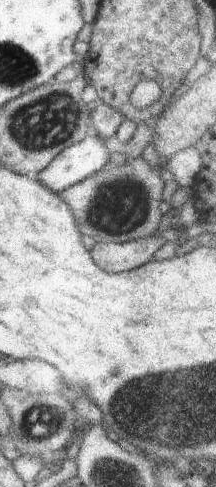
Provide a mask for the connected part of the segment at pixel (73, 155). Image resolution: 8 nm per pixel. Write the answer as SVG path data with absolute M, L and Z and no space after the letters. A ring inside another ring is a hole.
M90 125L85 138L59 152L51 164L37 175L37 180L49 190L61 192L102 171L109 157L105 141Z

